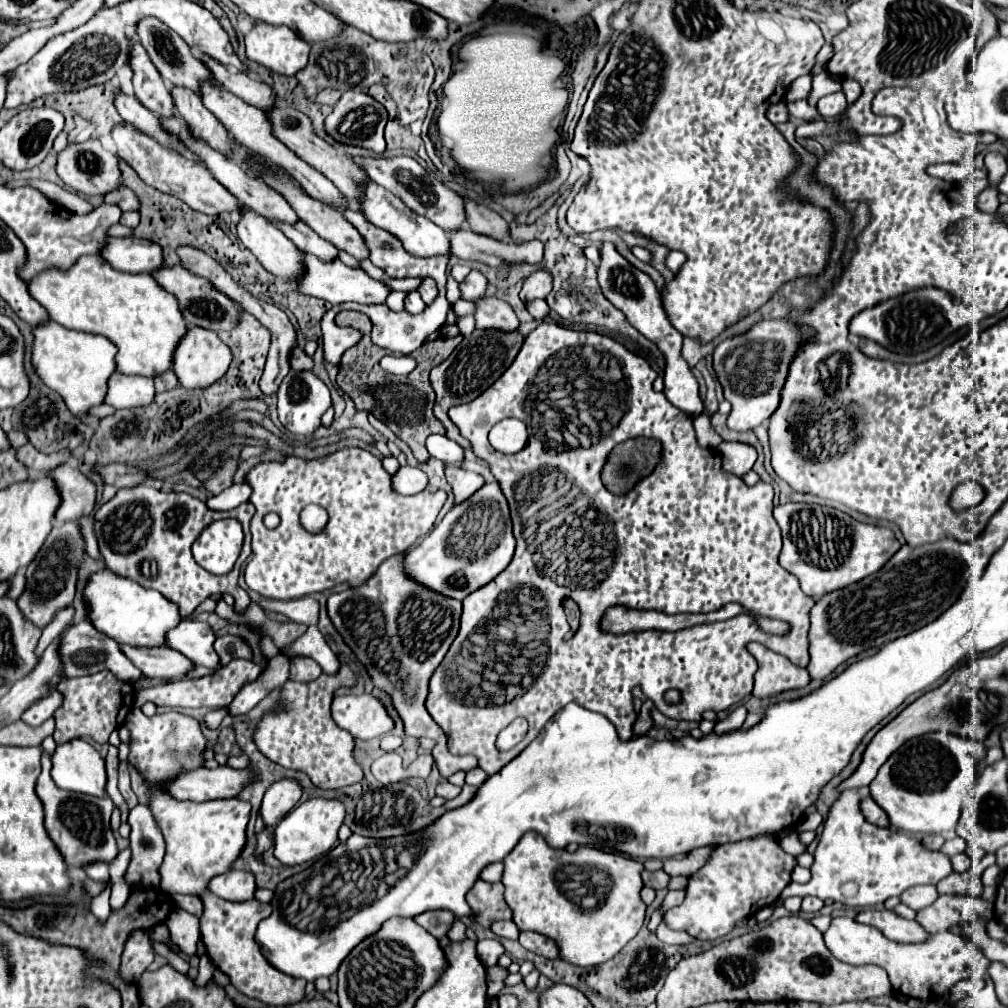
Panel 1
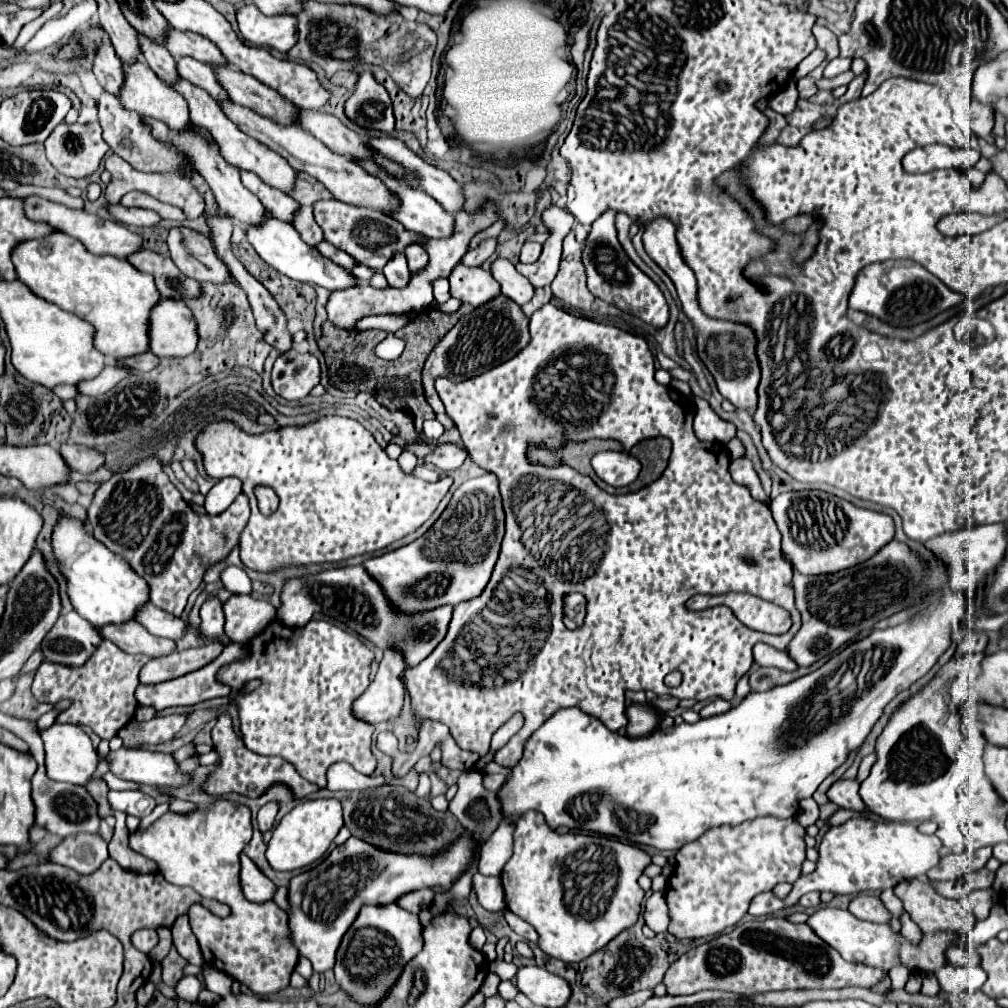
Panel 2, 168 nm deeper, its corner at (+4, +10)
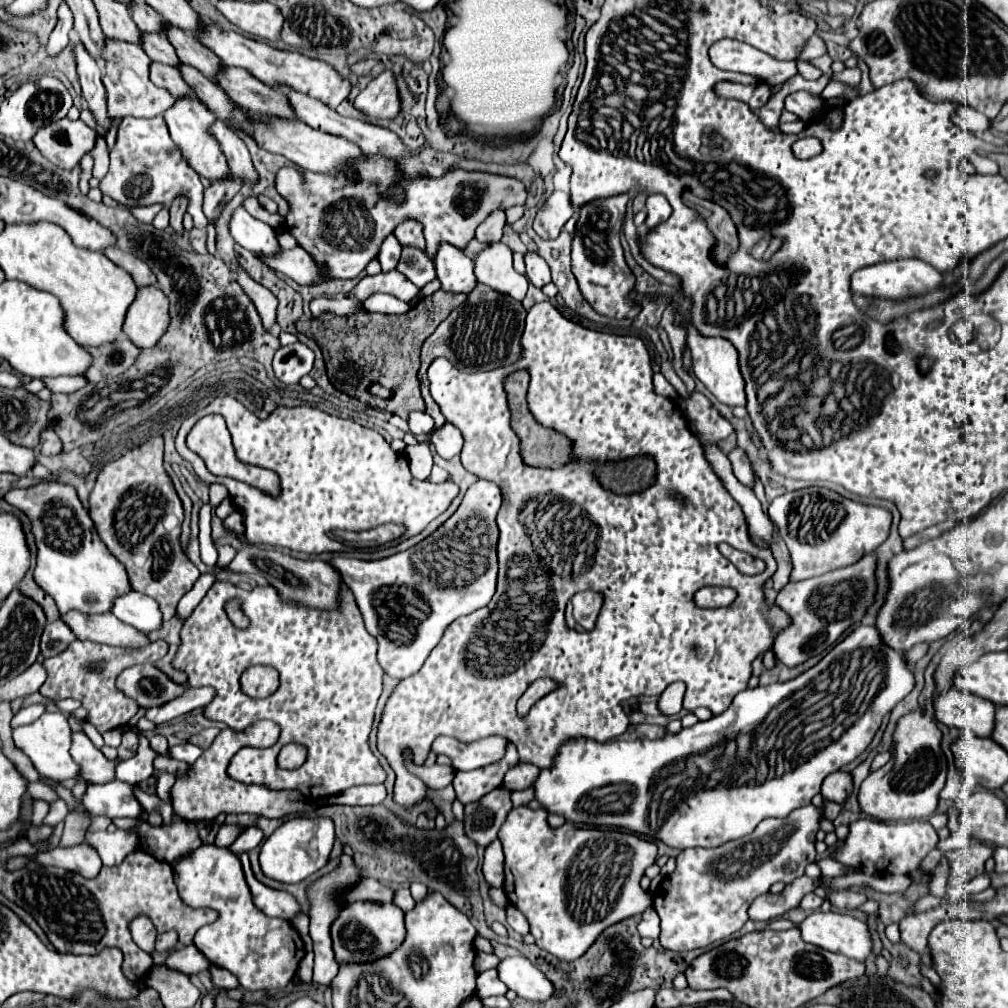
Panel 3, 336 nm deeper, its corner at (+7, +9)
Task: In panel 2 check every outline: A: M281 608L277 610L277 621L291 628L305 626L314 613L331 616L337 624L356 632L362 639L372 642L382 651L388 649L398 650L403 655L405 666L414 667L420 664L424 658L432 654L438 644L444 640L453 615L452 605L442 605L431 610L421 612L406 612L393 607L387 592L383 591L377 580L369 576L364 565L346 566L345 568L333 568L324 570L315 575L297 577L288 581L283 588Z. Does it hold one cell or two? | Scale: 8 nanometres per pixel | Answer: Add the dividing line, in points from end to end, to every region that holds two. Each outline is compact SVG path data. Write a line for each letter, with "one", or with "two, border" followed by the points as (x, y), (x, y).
A: one

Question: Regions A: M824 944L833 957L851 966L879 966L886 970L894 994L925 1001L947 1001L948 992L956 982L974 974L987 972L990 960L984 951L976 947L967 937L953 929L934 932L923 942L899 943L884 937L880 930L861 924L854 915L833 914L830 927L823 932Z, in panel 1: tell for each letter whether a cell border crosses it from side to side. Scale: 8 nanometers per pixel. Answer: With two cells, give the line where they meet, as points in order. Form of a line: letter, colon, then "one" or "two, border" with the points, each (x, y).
A: one

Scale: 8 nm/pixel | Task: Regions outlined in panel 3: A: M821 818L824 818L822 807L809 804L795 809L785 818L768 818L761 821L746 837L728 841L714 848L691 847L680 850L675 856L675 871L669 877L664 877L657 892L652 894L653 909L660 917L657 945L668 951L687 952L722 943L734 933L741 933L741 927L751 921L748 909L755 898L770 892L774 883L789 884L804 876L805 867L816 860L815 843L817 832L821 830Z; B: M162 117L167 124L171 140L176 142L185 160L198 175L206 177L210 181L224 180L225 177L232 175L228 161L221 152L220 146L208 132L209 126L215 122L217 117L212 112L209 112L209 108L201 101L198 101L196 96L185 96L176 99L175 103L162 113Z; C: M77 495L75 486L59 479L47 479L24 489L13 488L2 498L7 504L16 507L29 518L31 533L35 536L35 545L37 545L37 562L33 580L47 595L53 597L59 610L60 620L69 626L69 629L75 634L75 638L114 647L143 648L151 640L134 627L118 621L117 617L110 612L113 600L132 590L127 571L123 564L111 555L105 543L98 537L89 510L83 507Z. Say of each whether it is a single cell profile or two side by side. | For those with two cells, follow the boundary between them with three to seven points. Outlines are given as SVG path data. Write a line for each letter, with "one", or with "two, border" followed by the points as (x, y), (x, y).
A: one
B: one
C: two, border (109, 612), (87, 615), (84, 612), (72, 609), (60, 614)

